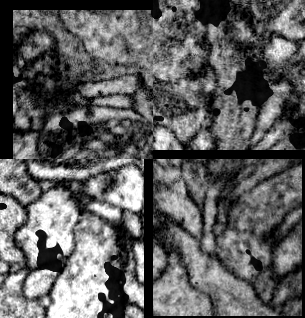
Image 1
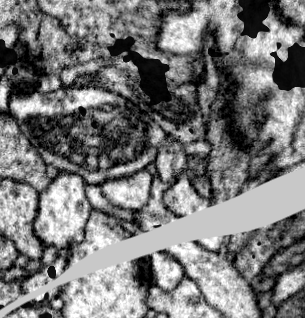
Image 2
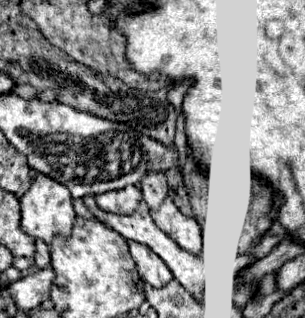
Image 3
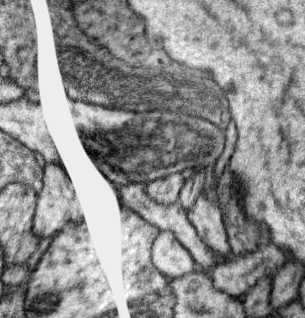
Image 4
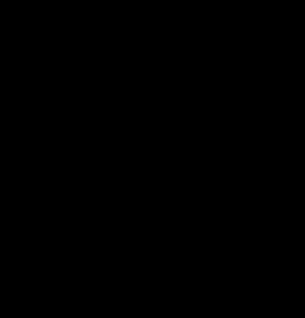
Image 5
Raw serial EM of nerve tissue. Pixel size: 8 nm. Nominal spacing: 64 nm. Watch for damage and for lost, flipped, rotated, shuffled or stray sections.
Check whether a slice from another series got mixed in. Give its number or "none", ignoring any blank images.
none

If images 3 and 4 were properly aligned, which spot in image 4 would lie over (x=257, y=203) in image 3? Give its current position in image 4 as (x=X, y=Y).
(x=243, y=192)

